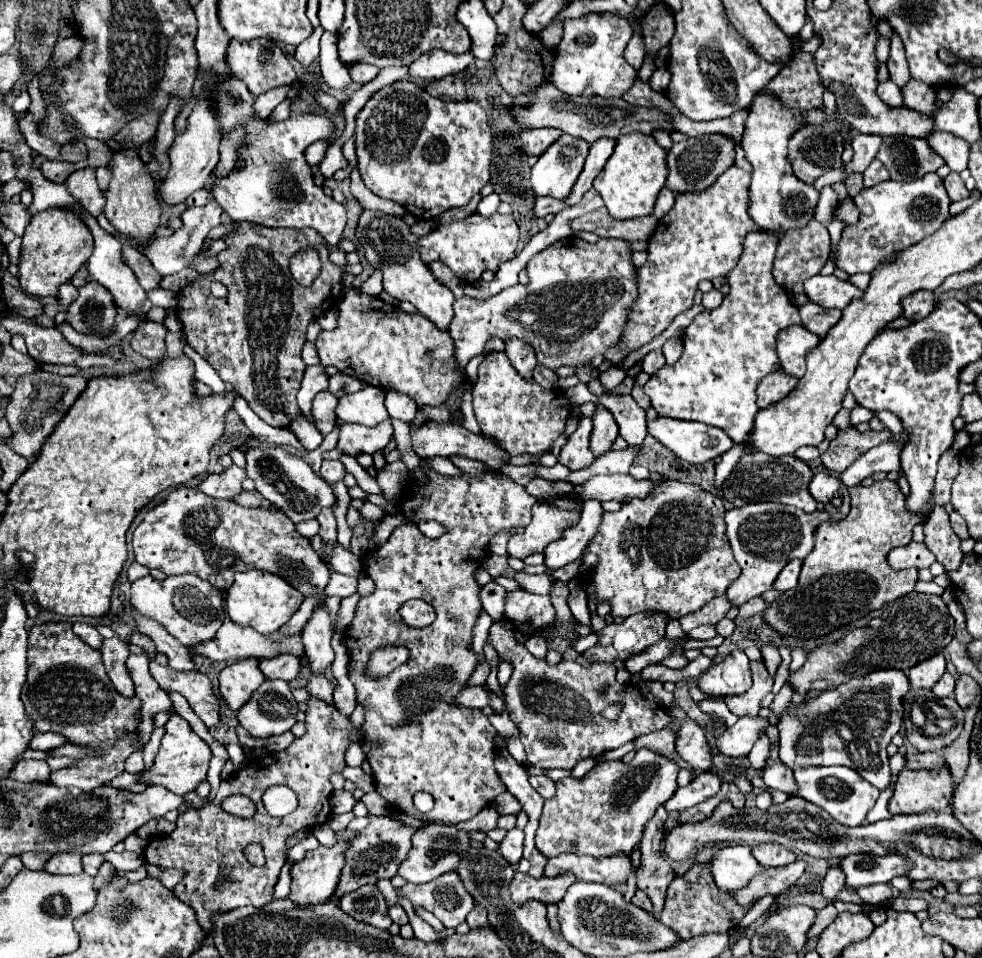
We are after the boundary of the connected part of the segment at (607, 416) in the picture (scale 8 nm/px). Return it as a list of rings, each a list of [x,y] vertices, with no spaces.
[[[599,406],[599,410],[593,416],[593,434],[591,434],[591,448],[595,456],[601,456],[611,450],[615,438],[619,436],[617,422],[613,420],[611,412]]]

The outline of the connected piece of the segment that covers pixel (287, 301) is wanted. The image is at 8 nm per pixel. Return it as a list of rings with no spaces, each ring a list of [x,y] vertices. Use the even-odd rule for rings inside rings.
[[[239,222],[239,230],[227,238],[227,250],[219,252],[217,258],[221,268],[215,274],[201,276],[197,282],[189,282],[179,292],[179,310],[177,316],[183,324],[183,334],[187,344],[199,352],[219,374],[219,378],[233,386],[237,394],[241,394],[249,408],[267,424],[277,424],[281,418],[299,418],[301,408],[297,404],[297,392],[301,388],[305,362],[301,358],[301,348],[307,340],[307,324],[315,320],[319,314],[331,310],[337,300],[341,300],[341,274],[343,270],[329,262],[329,250],[325,248],[325,240],[311,228],[293,230],[293,228],[267,228],[255,226],[249,222]],[[301,250],[317,250],[321,258],[321,272],[313,280],[311,286],[301,286],[291,276],[289,260]],[[219,280],[227,286],[225,298],[215,298],[209,290],[209,282]]]

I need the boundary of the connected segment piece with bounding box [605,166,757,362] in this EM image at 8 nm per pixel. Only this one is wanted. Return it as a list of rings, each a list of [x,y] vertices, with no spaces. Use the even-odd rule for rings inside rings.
[[[733,166],[727,168],[705,192],[677,196],[675,206],[659,220],[659,226],[649,240],[647,262],[637,270],[639,298],[633,304],[631,320],[625,326],[623,344],[605,352],[607,362],[619,362],[629,352],[659,336],[677,314],[691,308],[701,280],[727,276],[737,264],[743,252],[741,242],[745,234],[757,230],[747,214],[749,182],[751,174]]]

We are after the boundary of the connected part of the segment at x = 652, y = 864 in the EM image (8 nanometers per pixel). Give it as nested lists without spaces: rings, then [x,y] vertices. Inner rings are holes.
[[[661,806],[657,808],[649,824],[645,824],[645,832],[641,838],[641,870],[637,872],[637,886],[651,898],[655,906],[655,910],[651,912],[653,916],[657,916],[657,912],[663,910],[667,886],[675,878],[675,870],[661,856],[665,820],[667,820],[667,810],[665,806]]]

